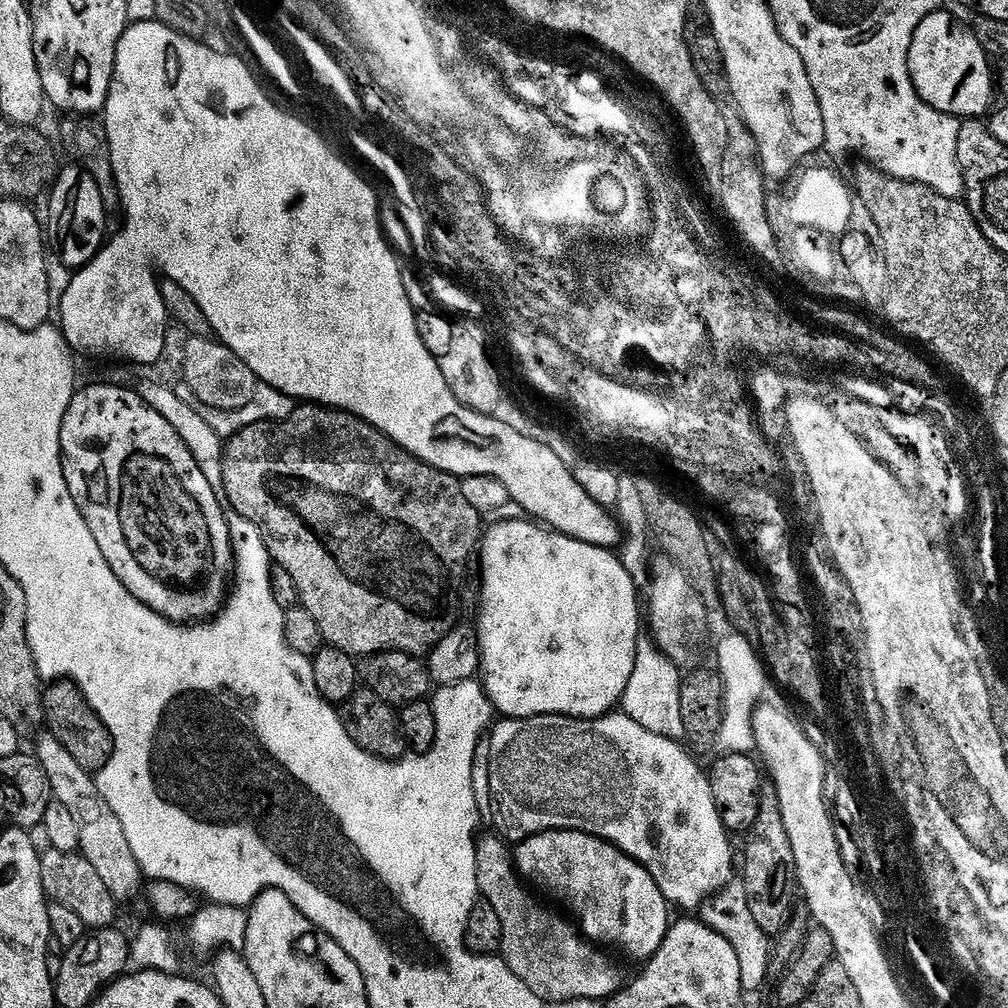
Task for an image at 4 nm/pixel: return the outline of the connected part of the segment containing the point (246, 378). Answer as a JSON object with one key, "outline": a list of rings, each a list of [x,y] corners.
{"outline":[[[188,336],[184,344],[184,380],[198,402],[214,406],[214,410],[242,410],[254,398],[258,381],[256,375],[224,344],[207,336]]]}

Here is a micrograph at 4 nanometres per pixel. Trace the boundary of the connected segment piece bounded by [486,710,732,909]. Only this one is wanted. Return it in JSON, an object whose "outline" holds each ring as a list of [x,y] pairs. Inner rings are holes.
{"outline":[[[620,710],[594,720],[580,720],[576,716],[531,716],[525,720],[504,718],[499,722],[501,724],[497,723],[491,729],[486,740],[488,792],[497,816],[495,831],[505,841],[519,842],[540,832],[555,832],[557,828],[572,828],[575,832],[597,836],[648,869],[654,882],[658,882],[658,890],[662,890],[669,905],[675,907],[677,904],[680,908],[699,909],[729,887],[731,880],[728,879],[732,876],[730,833],[716,807],[708,772],[700,769],[701,761],[681,741],[654,734],[646,730],[646,726],[638,726],[634,718]],[[508,754],[514,754],[512,762],[508,762]],[[516,756],[520,756],[516,766],[522,766],[528,758],[534,766],[542,764],[542,772],[536,770],[536,776],[552,778],[550,788],[548,784],[540,788],[536,802],[532,796],[530,800],[528,796],[520,796],[512,802],[510,792],[500,792],[500,780],[506,776],[504,768],[510,768]]]}

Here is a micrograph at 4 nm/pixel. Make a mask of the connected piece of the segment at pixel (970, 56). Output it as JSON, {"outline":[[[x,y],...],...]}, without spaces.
{"outline":[[[941,10],[931,12],[920,23],[918,30],[914,30],[914,38],[910,42],[908,69],[916,92],[924,99],[924,103],[934,110],[957,118],[984,118],[989,115],[994,104],[994,72],[992,76],[988,60],[989,53],[976,41],[976,36],[965,25],[963,28],[948,10]]]}

